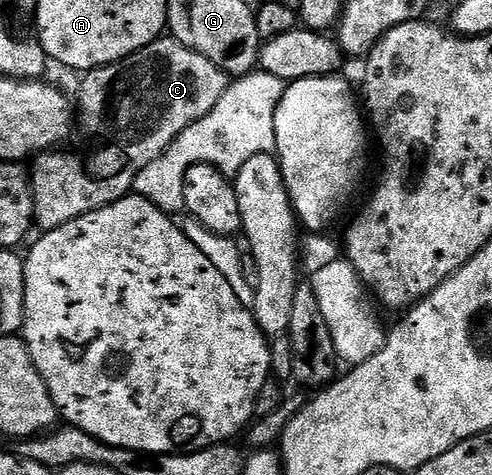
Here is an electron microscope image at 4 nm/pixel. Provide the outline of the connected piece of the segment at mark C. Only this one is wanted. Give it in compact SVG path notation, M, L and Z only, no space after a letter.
M170 37L153 40L148 47L141 48L128 59L110 63L108 67L98 67L86 72L79 83L79 103L77 99L77 127L84 131L95 144L87 151L87 156L70 155L67 149L52 149L36 158L29 167L31 192L35 202L34 224L44 233L57 229L85 213L93 213L105 205L113 205L118 199L132 194L137 173L145 165L157 161L169 145L193 121L201 121L217 101L227 92L229 77L209 57L201 57L193 49L181 45Z

